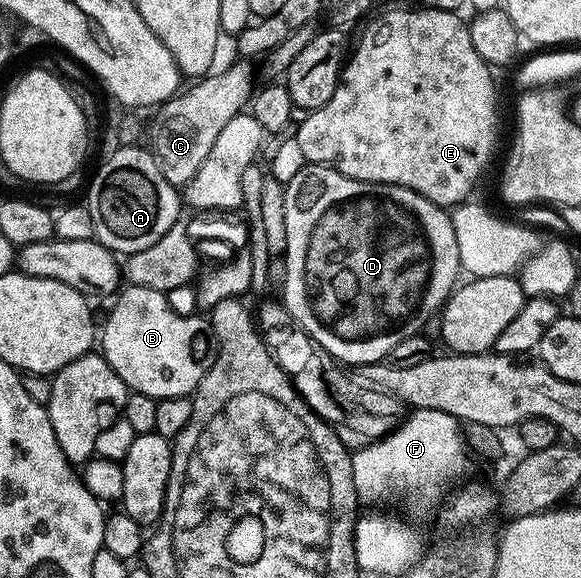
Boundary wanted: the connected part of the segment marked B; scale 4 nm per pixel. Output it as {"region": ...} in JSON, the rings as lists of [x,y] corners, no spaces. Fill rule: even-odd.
{"region":[[[128,286],[115,300],[104,328],[102,324],[98,344],[104,347],[104,361],[115,370],[118,378],[122,378],[131,391],[154,396],[157,400],[195,393],[210,366],[214,366],[216,339],[211,323],[205,317],[203,320],[200,316],[175,312],[168,301],[171,299],[158,290]]]}

